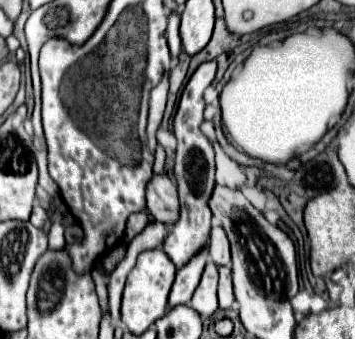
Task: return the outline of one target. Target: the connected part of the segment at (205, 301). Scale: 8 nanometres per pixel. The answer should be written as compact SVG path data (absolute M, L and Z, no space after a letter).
M209 259L201 277L201 283L191 299L191 309L201 317L209 317L217 311L217 265Z

